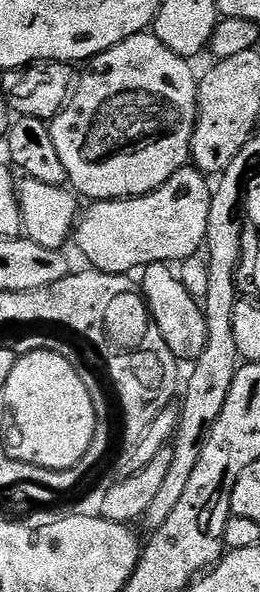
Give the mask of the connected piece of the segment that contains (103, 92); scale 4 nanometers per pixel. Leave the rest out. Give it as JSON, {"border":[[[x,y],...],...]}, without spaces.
{"border":[[[143,32],[128,36],[120,44],[108,48],[103,54],[98,54],[89,62],[85,63],[83,72],[77,79],[69,101],[53,119],[48,122],[52,132],[52,144],[56,144],[56,152],[60,156],[60,161],[64,164],[66,181],[83,199],[93,200],[95,202],[107,202],[117,198],[135,198],[144,196],[156,188],[160,188],[180,168],[184,168],[191,161],[190,149],[192,148],[192,136],[194,135],[194,126],[198,122],[198,83],[199,79],[194,78],[194,70],[187,59],[181,58],[176,52],[172,52],[157,38],[152,32]]]}

